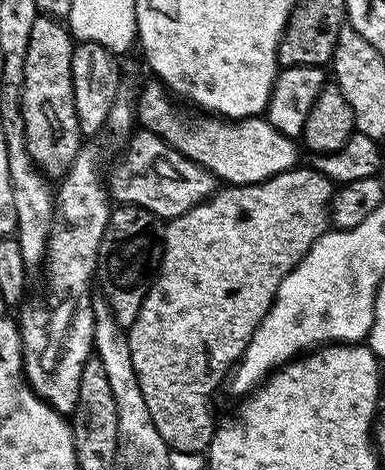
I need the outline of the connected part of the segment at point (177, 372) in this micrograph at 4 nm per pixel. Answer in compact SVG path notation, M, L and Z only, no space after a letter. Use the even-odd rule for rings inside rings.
M299 164L293 170L272 176L263 182L256 184L244 184L243 186L223 185L214 191L210 198L196 204L190 211L184 212L178 218L167 221L164 226L162 240L162 267L158 269L158 277L150 286L148 296L140 308L140 316L128 328L130 351L132 352L132 364L136 368L136 376L140 380L140 392L144 392L144 400L148 404L148 413L152 416L152 424L160 436L169 444L171 451L178 454L198 454L209 451L210 441L214 438L216 421L214 422L214 393L223 389L224 383L231 377L232 371L237 366L242 354L248 348L256 328L264 320L264 316L272 308L274 297L278 294L280 284L292 268L312 248L312 244L328 229L330 216L330 203L334 201L336 193L335 183L328 176L321 174L319 170L309 165Z

